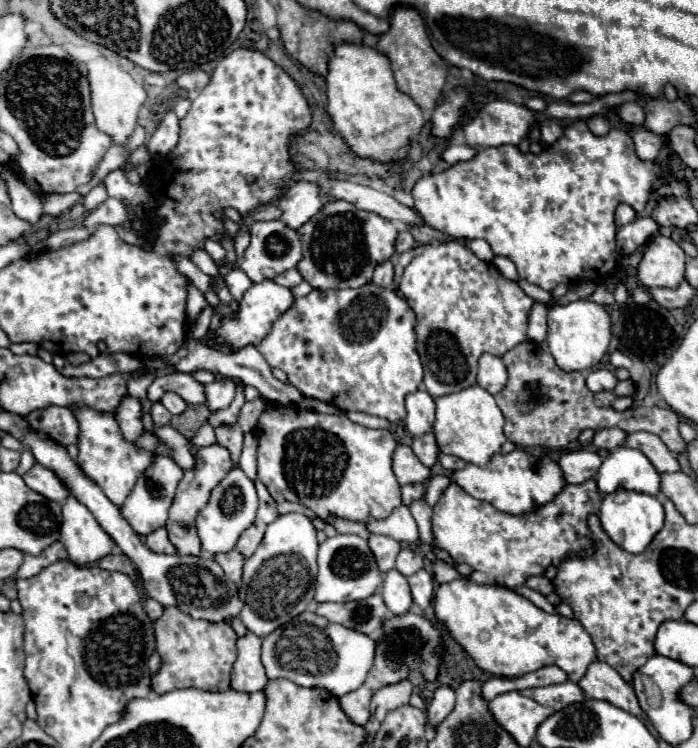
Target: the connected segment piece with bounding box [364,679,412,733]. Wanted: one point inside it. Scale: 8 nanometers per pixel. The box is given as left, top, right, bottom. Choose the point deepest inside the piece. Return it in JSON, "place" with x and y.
{"place":[392,696]}

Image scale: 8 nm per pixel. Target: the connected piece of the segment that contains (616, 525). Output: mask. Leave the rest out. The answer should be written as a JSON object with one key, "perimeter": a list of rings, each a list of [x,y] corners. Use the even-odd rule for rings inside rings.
{"perimeter":[[[616,489],[612,495],[602,497],[600,521],[602,521],[602,529],[618,547],[622,547],[628,553],[642,553],[652,541],[652,537],[662,529],[664,509],[658,497],[628,489]]]}

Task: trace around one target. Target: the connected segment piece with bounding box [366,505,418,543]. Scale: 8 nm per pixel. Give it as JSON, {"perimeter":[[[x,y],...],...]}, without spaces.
{"perimeter":[[[404,505],[398,507],[398,509],[394,509],[388,519],[370,521],[366,527],[370,529],[370,533],[388,535],[388,537],[396,539],[398,543],[414,543],[414,541],[418,541],[416,521],[410,515],[408,507],[404,507]]]}

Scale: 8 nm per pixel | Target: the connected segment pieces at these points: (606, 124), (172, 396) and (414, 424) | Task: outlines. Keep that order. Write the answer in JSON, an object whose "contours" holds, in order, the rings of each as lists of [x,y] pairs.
{"contours":[[[[592,115],[588,119],[588,127],[590,127],[590,131],[594,135],[606,135],[610,131],[612,123],[610,123],[610,119],[606,115]]],[[[164,393],[164,397],[160,399],[160,403],[172,413],[172,415],[180,415],[186,409],[186,401],[176,395],[176,393]]],[[[418,389],[406,399],[406,431],[414,437],[420,437],[432,429],[434,423],[434,399],[424,391]]]]}

